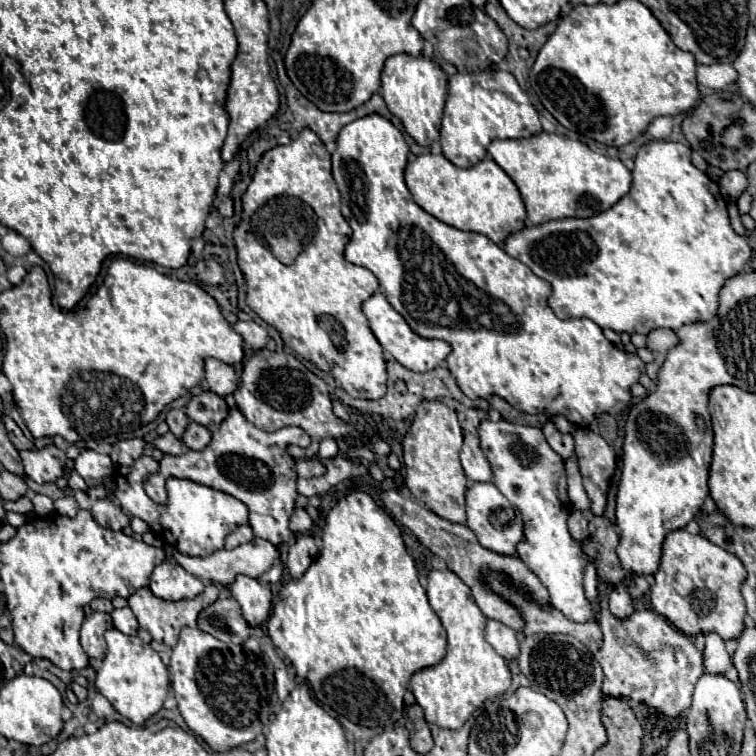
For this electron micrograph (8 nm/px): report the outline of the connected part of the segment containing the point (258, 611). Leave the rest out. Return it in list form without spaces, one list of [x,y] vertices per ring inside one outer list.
[[[239,575],[229,589],[235,601],[241,605],[243,617],[251,627],[259,627],[263,621],[267,621],[273,601],[269,587],[261,585],[257,579]]]

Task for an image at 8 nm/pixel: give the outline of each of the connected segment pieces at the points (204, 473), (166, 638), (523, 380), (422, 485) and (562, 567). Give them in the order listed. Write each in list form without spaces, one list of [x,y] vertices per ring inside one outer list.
[[[231,409],[227,419],[213,431],[211,443],[203,451],[187,451],[177,457],[163,457],[159,461],[159,471],[145,481],[145,491],[155,503],[163,503],[165,481],[169,477],[189,479],[199,485],[223,491],[243,501],[249,509],[249,525],[253,533],[273,545],[287,543],[291,539],[289,517],[295,509],[297,499],[297,473],[293,471],[295,459],[287,453],[293,441],[309,441],[307,433],[299,427],[283,427],[279,431],[267,433],[251,425],[239,409]]]
[[[207,583],[205,585],[205,591],[193,599],[183,599],[183,601],[163,601],[159,597],[155,597],[147,587],[135,591],[131,597],[129,597],[129,607],[131,611],[135,613],[139,625],[151,633],[153,641],[159,641],[159,643],[165,643],[169,647],[175,647],[177,639],[179,639],[179,631],[183,627],[195,627],[197,625],[197,615],[201,609],[205,609],[207,605],[215,603],[219,591],[213,583]]]
[[[371,113],[371,115],[365,115],[361,119],[355,119],[355,121],[347,123],[339,131],[339,135],[337,135],[337,149],[331,155],[333,157],[333,177],[335,177],[337,189],[341,193],[341,215],[347,219],[347,223],[353,229],[351,241],[349,241],[349,245],[345,249],[345,259],[355,263],[355,265],[367,267],[379,279],[381,291],[385,293],[387,301],[393,305],[395,311],[399,311],[407,319],[407,323],[411,325],[411,329],[415,329],[415,333],[419,333],[423,337],[429,337],[429,339],[443,339],[443,341],[447,341],[453,347],[453,351],[449,353],[449,357],[445,361],[447,361],[447,367],[451,369],[453,377],[457,379],[459,389],[463,389],[463,393],[467,393],[467,397],[489,399],[491,395],[499,395],[511,407],[515,407],[517,411],[531,413],[531,415],[543,413],[547,417],[561,415],[561,417],[565,417],[567,421],[571,421],[577,427],[589,427],[589,423],[597,415],[601,415],[601,413],[609,413],[609,415],[621,413],[631,403],[631,391],[629,389],[631,389],[633,383],[639,381],[641,373],[645,373],[645,363],[635,353],[629,353],[625,349],[617,349],[603,335],[601,327],[595,325],[591,319],[565,319],[565,321],[559,319],[551,311],[551,307],[547,305],[547,297],[551,293],[551,285],[545,279],[539,279],[535,273],[531,273],[531,269],[527,265],[523,265],[521,261],[517,261],[511,255],[507,255],[491,239],[487,239],[485,235],[479,235],[479,233],[469,233],[469,231],[455,229],[455,227],[435,219],[427,211],[423,211],[413,201],[413,197],[411,197],[411,193],[409,193],[409,189],[405,185],[405,179],[403,179],[403,171],[405,171],[405,165],[407,165],[407,155],[409,155],[409,145],[405,141],[403,133],[389,119],[385,119],[379,113]]]
[[[425,401],[419,405],[417,415],[403,437],[403,463],[405,463],[405,485],[411,495],[439,517],[465,523],[465,491],[467,477],[459,463],[459,451],[463,445],[463,431],[457,415],[441,401]]]
[[[481,421],[479,439],[483,453],[493,469],[497,489],[519,507],[523,517],[523,541],[517,545],[517,555],[541,579],[549,591],[551,607],[559,609],[569,621],[587,623],[595,619],[589,599],[583,591],[583,573],[587,555],[579,541],[567,529],[571,503],[567,497],[565,461],[549,447],[545,435],[537,427],[509,421]]]

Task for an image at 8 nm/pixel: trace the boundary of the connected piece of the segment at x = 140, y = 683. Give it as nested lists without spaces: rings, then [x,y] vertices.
[[[117,629],[105,633],[107,655],[103,667],[97,671],[97,689],[111,701],[111,705],[135,725],[143,725],[151,715],[155,715],[169,693],[169,671],[161,657],[143,643],[137,635],[125,635]]]

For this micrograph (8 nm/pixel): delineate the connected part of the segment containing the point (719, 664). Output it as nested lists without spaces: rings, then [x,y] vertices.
[[[717,633],[707,635],[703,665],[705,665],[705,671],[713,675],[725,675],[733,667],[733,661],[725,651],[725,641]]]

